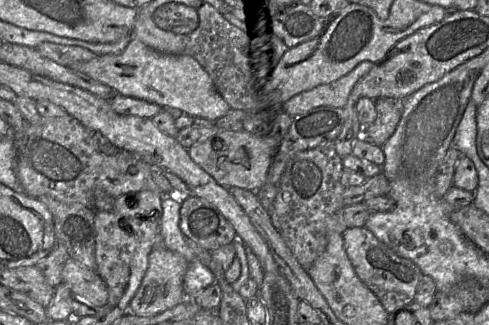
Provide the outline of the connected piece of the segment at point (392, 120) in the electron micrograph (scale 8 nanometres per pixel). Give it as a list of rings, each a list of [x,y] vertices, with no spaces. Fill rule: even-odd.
[[[378,98],[375,100],[376,118],[364,128],[364,138],[382,146],[394,133],[401,117],[397,99]]]

